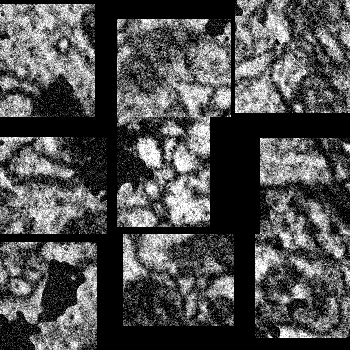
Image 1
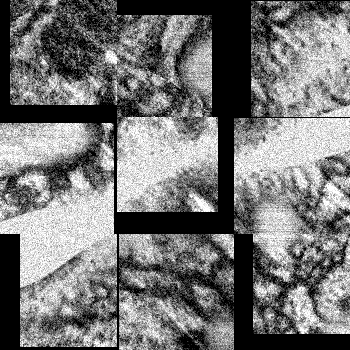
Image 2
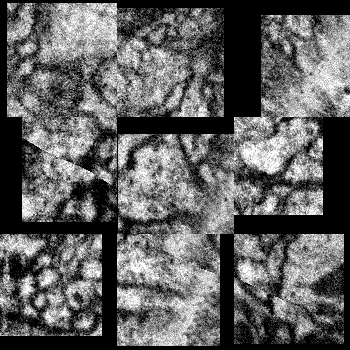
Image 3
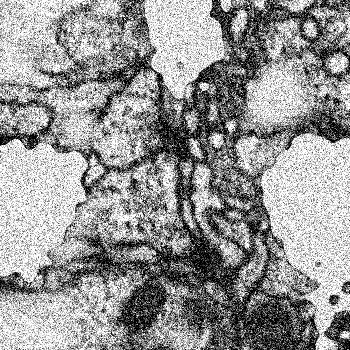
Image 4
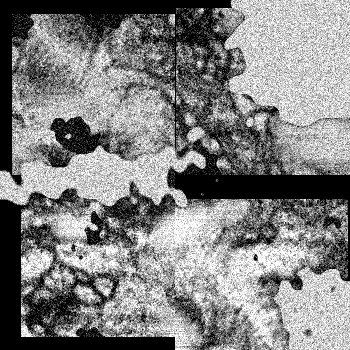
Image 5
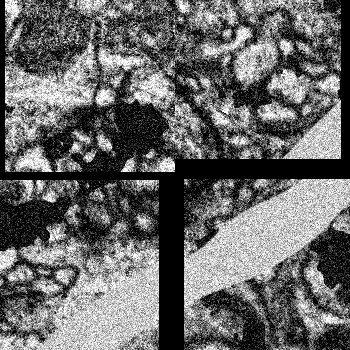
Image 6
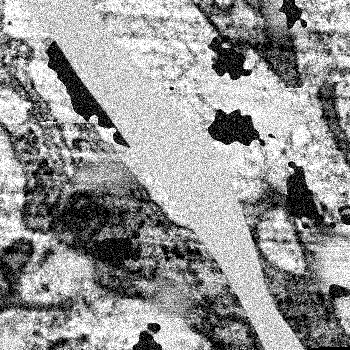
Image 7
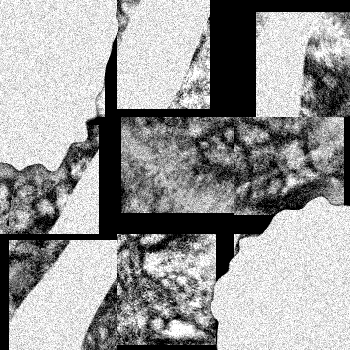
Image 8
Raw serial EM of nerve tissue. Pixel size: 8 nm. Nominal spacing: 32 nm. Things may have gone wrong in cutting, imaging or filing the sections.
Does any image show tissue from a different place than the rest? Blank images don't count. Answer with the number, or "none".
7

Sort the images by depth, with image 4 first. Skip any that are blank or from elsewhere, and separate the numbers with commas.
4, 3, 1, 2, 8, 6, 5

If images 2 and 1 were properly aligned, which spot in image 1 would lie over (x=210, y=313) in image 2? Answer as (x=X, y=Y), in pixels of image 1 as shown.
(x=290, y=241)

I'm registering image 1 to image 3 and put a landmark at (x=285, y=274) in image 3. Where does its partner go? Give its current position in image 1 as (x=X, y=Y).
(x=147, y=240)

